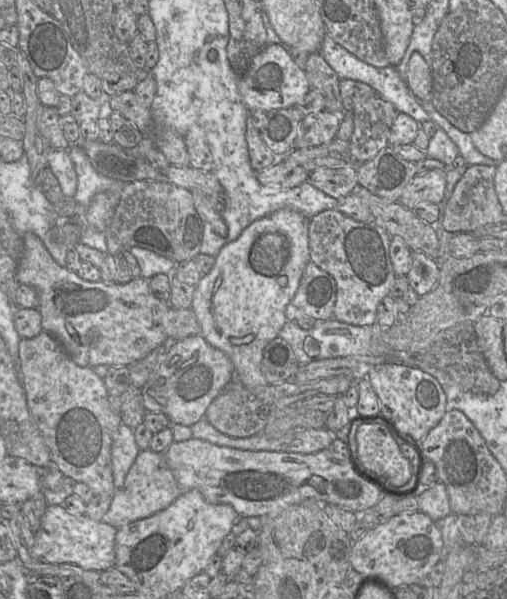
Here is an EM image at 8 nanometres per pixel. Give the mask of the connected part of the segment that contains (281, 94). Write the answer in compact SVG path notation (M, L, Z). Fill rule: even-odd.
M277 43L267 44L238 79L240 97L249 110L269 112L294 107L304 99L310 89L305 70L298 67L285 47Z

